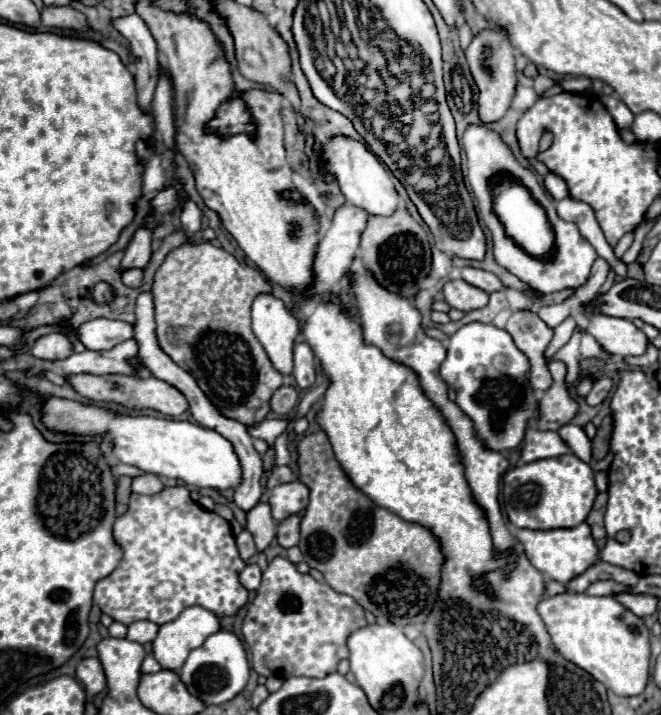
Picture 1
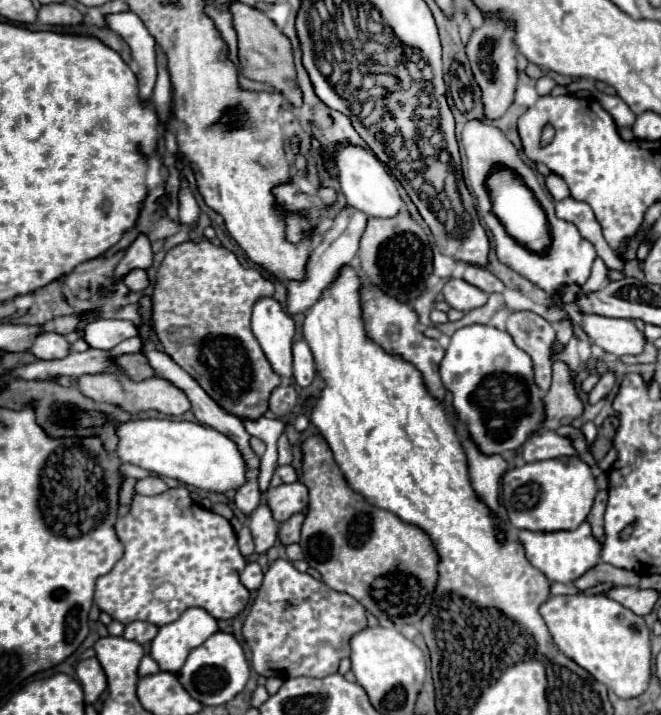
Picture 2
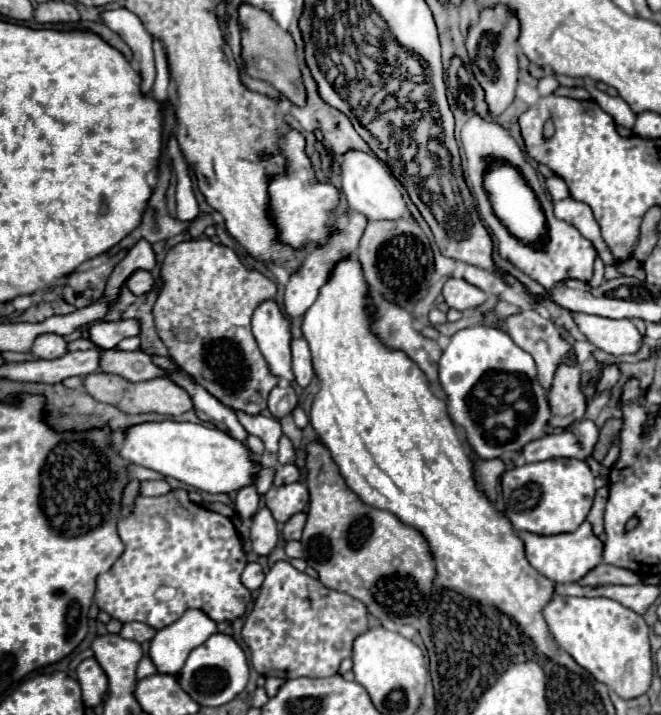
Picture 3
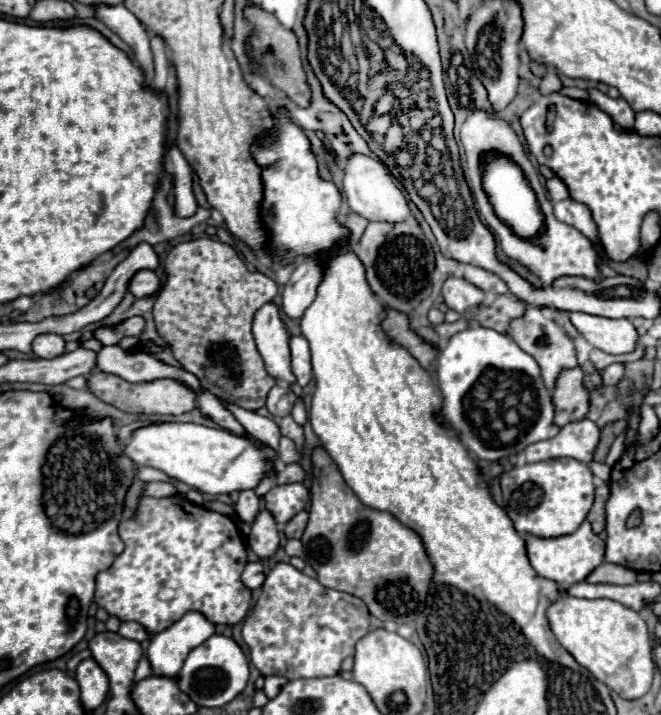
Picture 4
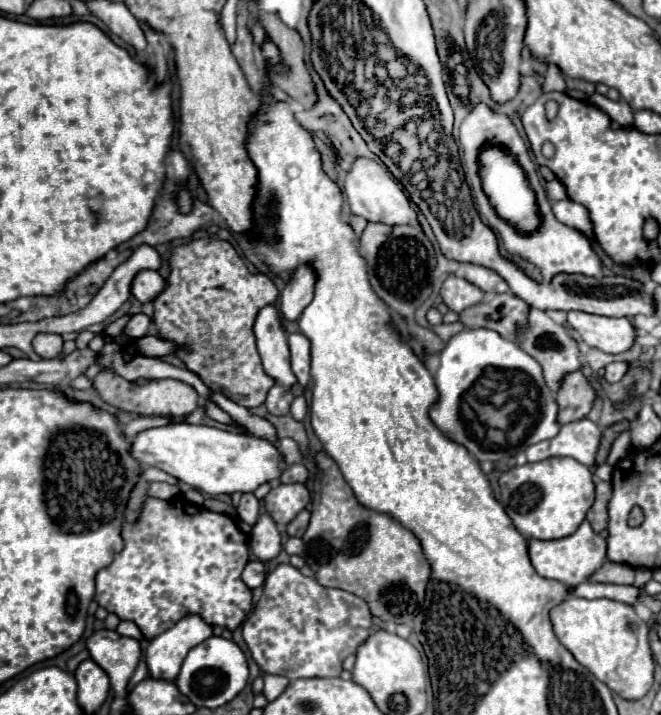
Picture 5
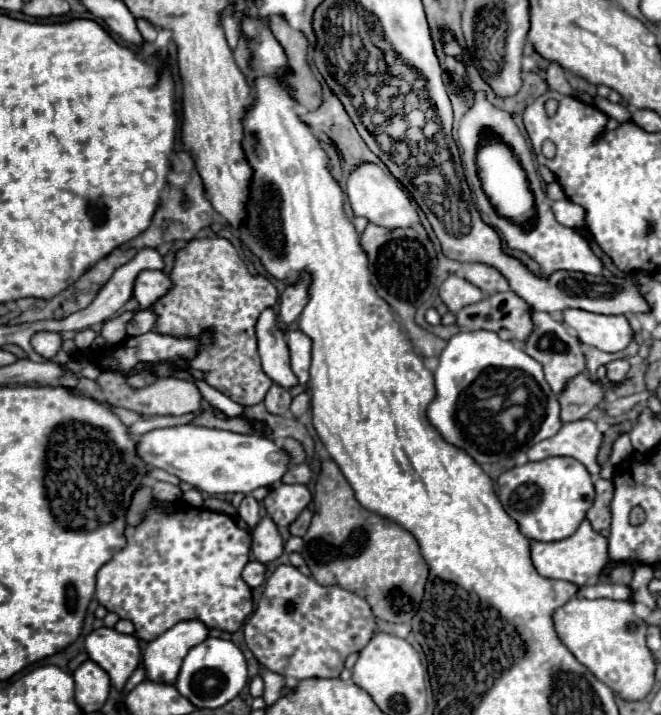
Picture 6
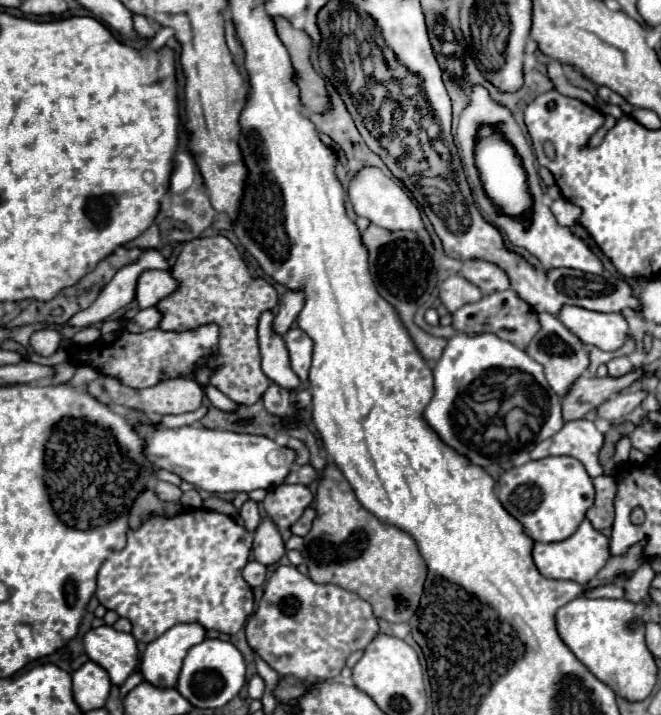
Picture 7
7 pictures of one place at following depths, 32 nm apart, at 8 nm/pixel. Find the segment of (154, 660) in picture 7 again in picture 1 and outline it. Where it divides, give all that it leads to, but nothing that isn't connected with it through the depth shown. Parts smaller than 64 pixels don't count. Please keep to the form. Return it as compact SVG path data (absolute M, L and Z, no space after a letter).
M188 606L176 620L160 626L158 636L152 642L152 654L162 668L178 670L188 654L200 648L204 640L218 630L220 618L214 612L202 606Z

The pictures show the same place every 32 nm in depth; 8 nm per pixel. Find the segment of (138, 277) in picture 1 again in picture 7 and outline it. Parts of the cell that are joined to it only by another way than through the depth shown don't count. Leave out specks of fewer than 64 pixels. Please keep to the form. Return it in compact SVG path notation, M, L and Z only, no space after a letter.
M146 270L136 284L136 300L140 308L156 306L164 296L176 290L176 280L166 270Z

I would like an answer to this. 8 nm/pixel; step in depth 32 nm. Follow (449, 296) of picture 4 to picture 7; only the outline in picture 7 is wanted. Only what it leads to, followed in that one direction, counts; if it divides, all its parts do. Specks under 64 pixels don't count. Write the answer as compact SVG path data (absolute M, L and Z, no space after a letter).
M450 276L442 282L442 304L450 310L450 312L456 312L460 310L464 304L472 304L472 302L478 302L482 298L482 292L480 288L476 288L472 282L464 280L462 276Z

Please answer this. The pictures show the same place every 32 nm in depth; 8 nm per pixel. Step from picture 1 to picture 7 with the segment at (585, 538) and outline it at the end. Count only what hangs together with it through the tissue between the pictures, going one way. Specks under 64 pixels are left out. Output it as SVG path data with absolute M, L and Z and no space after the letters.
M584 520L578 530L560 542L534 542L534 550L532 550L532 558L534 564L538 568L538 572L546 578L554 578L554 580L572 580L578 584L588 584L592 578L596 578L596 574L600 572L600 568L608 562L610 558L610 550L608 550L608 538L594 530L592 524L588 520Z

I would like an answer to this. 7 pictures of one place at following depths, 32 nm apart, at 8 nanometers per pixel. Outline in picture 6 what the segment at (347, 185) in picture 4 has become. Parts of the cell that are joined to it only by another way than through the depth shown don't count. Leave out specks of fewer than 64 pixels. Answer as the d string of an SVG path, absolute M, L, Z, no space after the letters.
M374 162L356 164L356 168L350 172L350 176L346 180L346 194L348 194L348 200L350 200L354 214L364 216L374 224L380 224L386 228L406 228L406 226L414 226L420 222L412 200L400 188L398 180L392 174L384 172Z

